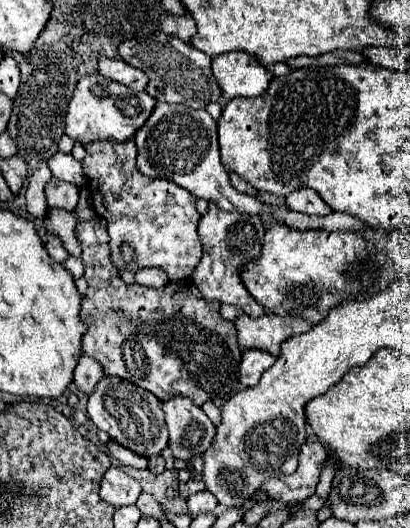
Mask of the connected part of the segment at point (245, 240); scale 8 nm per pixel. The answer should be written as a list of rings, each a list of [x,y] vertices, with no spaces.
[[[209,204],[209,212],[201,216],[197,232],[203,242],[203,258],[195,266],[191,280],[201,290],[201,296],[205,300],[217,300],[221,304],[239,306],[251,318],[265,316],[267,310],[257,300],[253,300],[253,296],[247,292],[241,280],[243,266],[249,264],[251,260],[257,260],[261,254],[263,236],[265,236],[265,226],[261,218],[239,212],[225,212],[219,210],[215,204]]]

